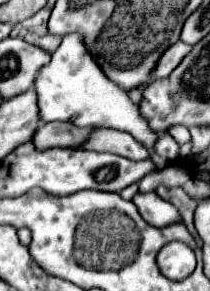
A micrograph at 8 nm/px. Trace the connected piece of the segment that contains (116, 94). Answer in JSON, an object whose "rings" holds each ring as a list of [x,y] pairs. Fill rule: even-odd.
{"rings":[[[69,34],[63,38],[61,46],[51,56],[51,62],[43,66],[33,84],[39,98],[39,118],[43,124],[47,122],[73,122],[75,126],[97,126],[97,128],[115,128],[129,132],[133,138],[143,142],[151,154],[151,160],[157,168],[165,168],[167,160],[153,152],[153,144],[157,136],[149,130],[147,122],[141,118],[137,104],[129,98],[129,94],[107,80],[101,72],[93,56],[87,52],[79,34]]]}

